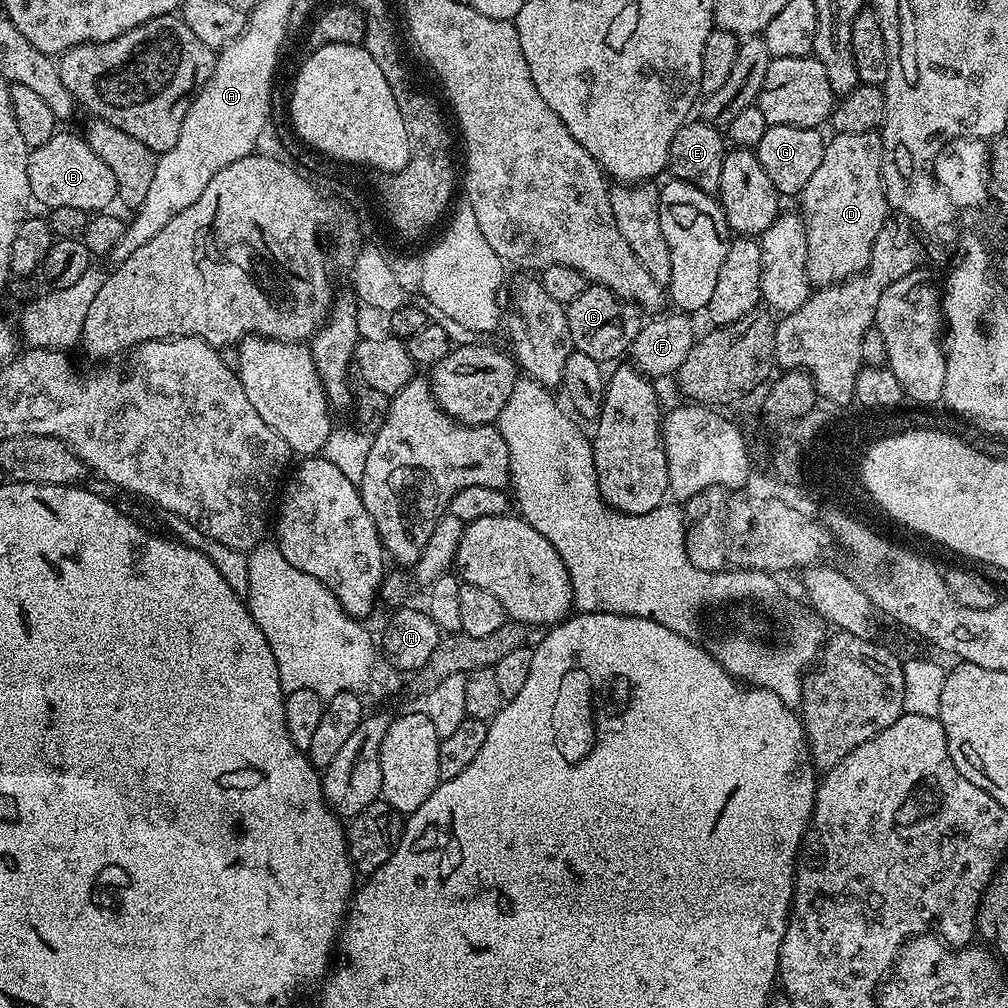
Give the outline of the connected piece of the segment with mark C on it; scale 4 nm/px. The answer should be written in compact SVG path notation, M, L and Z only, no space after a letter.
M589 283L566 306L568 325L572 335L572 347L582 354L590 354L590 358L601 362L616 360L632 347L634 338L638 338L642 327L641 309L637 305L616 296L606 286Z

